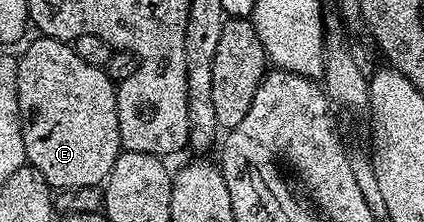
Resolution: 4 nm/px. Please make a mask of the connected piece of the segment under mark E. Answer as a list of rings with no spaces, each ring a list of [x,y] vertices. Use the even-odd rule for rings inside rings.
[[[43,35],[37,38],[37,41],[29,40],[23,46],[24,54],[18,57],[18,111],[27,164],[42,171],[42,179],[46,179],[46,183],[56,191],[103,186],[122,152],[116,106],[117,86],[104,69],[86,63],[86,59],[82,59],[67,40],[59,41]]]

